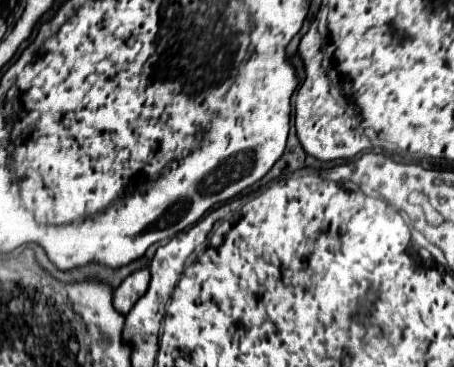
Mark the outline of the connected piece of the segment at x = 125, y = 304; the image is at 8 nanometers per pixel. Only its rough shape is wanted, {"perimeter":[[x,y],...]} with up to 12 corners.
{"perimeter":[[149,271],[129,275],[113,293],[113,305],[127,315],[147,291]]}

